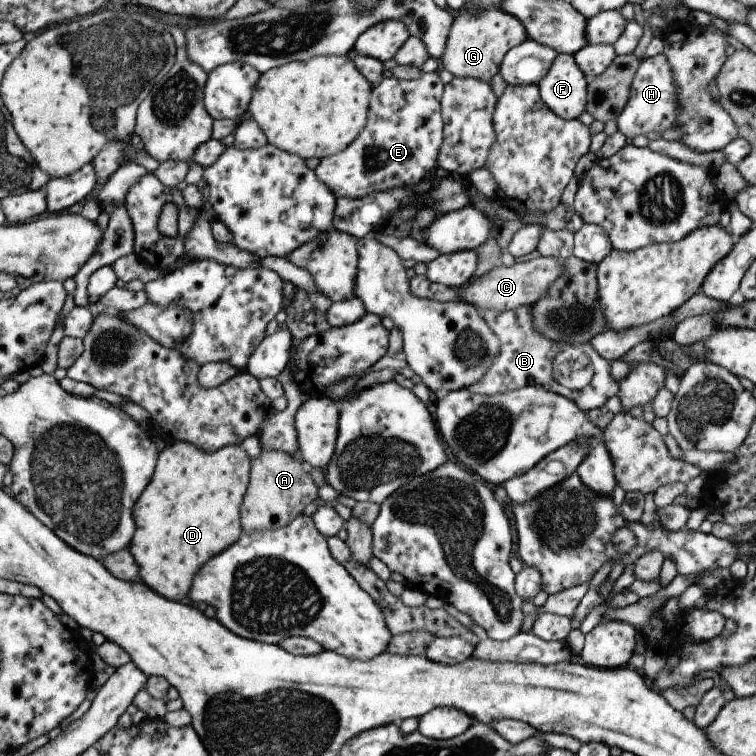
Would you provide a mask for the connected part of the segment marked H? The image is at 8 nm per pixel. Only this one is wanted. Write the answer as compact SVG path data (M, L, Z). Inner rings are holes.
M661 52L643 59L632 78L627 102L615 120L617 130L628 141L638 134L647 137L659 136L663 130L676 126L677 115L676 88L672 81L671 67L664 54Z

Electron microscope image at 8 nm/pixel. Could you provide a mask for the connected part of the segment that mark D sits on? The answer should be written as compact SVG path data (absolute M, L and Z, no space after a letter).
M167 441L164 450L158 453L151 482L147 483L133 506L135 534L127 549L139 568L141 582L167 600L187 600L197 570L224 548L231 546L242 533L239 513L247 488L250 461L243 448L237 445L225 445L207 454L188 442Z

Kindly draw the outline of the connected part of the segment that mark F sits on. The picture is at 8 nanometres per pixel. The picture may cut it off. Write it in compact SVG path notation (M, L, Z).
M558 54L553 59L549 70L536 85L538 86L540 101L559 118L575 120L581 112L586 110L587 80L575 64L573 55Z

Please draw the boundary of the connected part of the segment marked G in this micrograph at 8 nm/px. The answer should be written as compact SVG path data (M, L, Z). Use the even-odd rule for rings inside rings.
M487 9L481 13L461 10L454 14L453 22L447 33L446 45L440 56L439 67L454 77L477 79L489 84L498 73L501 59L508 50L525 40L525 28L509 13Z

